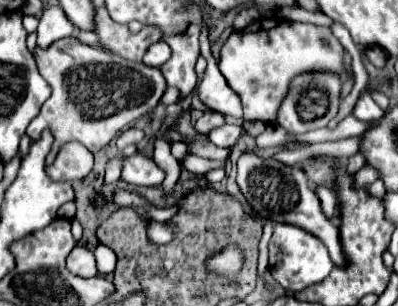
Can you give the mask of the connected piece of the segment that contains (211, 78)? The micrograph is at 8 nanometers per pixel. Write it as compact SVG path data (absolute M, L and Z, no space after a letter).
M205 24L199 37L200 53L207 61L206 74L198 86L198 96L200 100L216 112L222 112L224 116L234 116L242 118L242 104L238 96L232 92L232 88L226 84L224 76L218 72L216 60L212 56L210 41L208 38L208 28Z

